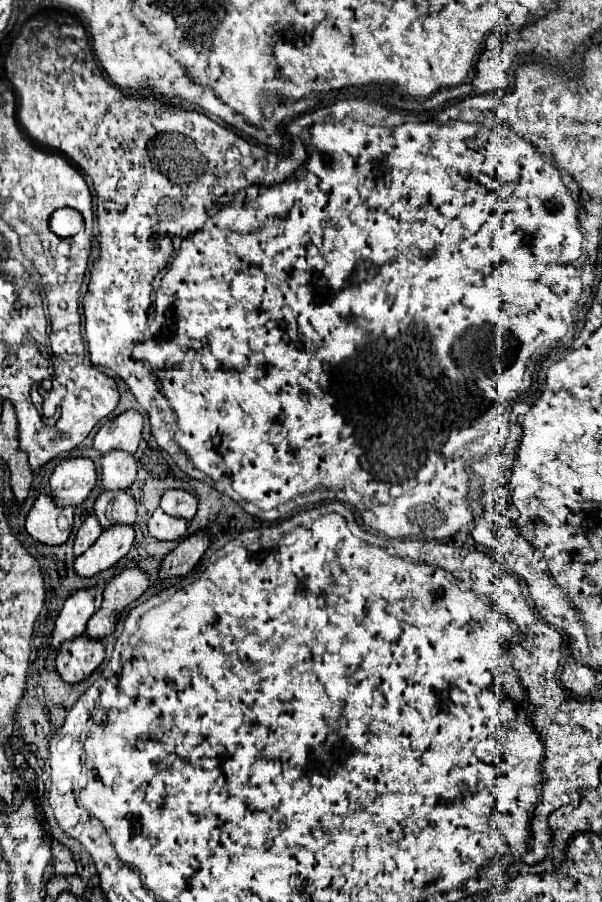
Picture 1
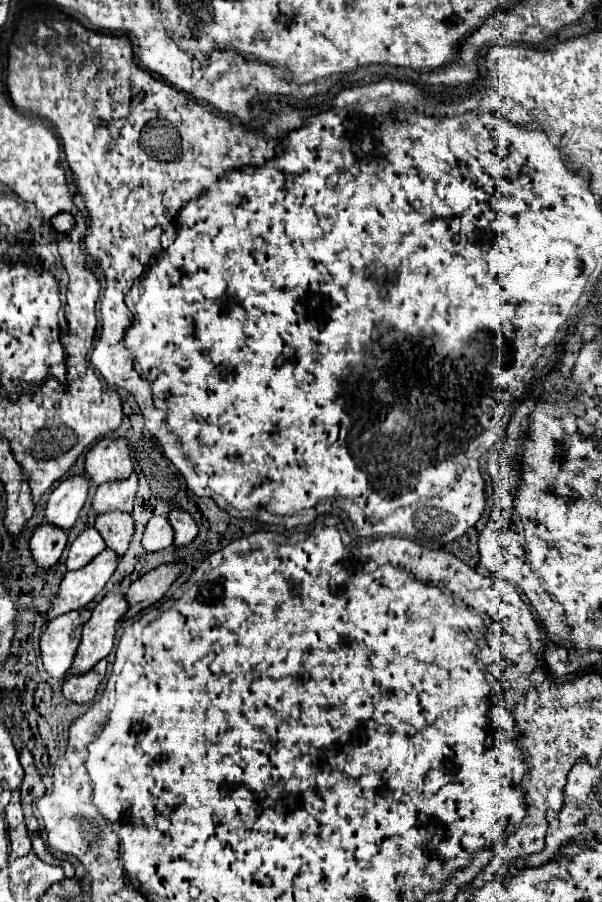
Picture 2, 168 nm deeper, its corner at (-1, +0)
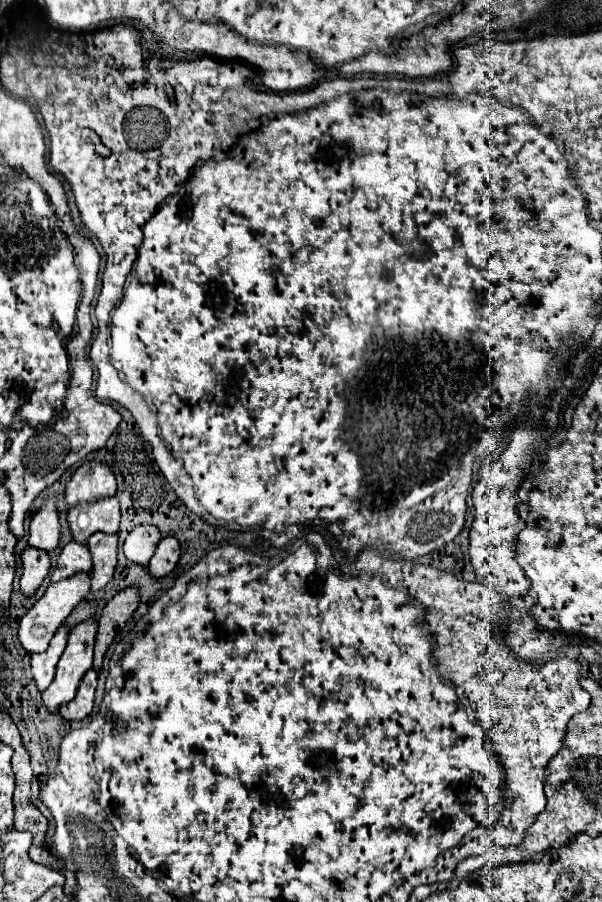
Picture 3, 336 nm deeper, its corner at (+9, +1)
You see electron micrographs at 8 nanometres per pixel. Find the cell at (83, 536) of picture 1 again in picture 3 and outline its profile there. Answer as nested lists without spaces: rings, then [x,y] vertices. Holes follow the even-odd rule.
[[[68,542],[58,558],[58,566],[52,572],[52,582],[70,578],[74,574],[88,574],[88,570],[92,570],[92,558],[86,550],[86,544],[78,544],[78,542]]]

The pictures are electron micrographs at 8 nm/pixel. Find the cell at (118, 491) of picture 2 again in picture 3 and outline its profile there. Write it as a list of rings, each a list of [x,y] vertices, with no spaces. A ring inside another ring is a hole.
[[[106,498],[94,504],[78,504],[68,512],[68,526],[76,542],[86,542],[92,534],[116,534],[120,524],[120,504],[116,498]]]

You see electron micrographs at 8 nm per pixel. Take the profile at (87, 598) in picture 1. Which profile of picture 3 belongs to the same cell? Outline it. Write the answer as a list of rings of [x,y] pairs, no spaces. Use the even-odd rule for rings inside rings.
[[[60,626],[48,650],[40,654],[32,654],[32,676],[40,692],[44,692],[52,684],[52,678],[56,674],[56,664],[66,648],[66,638],[68,638],[68,628]]]

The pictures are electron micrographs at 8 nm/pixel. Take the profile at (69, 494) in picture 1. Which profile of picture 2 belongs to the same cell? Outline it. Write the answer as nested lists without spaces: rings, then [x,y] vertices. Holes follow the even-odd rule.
[[[72,475],[64,479],[50,493],[50,499],[46,503],[46,521],[68,531],[76,523],[78,513],[84,507],[84,501],[88,497],[88,485],[90,479],[86,479],[84,475]]]

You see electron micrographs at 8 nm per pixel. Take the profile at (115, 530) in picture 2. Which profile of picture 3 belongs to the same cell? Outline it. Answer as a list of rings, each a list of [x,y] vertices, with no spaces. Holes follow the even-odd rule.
[[[92,534],[88,540],[88,550],[92,554],[92,580],[90,580],[90,590],[98,592],[104,588],[116,568],[116,546],[118,546],[118,536],[108,536],[108,534]]]

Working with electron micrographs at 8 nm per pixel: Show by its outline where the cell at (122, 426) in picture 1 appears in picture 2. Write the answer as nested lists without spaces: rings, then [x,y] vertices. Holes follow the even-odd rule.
[[[126,437],[100,439],[86,455],[86,475],[96,483],[126,479],[132,473],[130,445]]]

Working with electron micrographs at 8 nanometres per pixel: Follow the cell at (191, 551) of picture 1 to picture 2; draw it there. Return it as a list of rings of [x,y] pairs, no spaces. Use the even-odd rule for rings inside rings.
[[[184,559],[176,561],[176,563],[166,563],[160,565],[156,569],[152,569],[150,573],[142,575],[138,581],[134,581],[126,593],[130,609],[126,613],[124,619],[130,619],[134,615],[138,615],[142,609],[154,605],[156,601],[160,601],[164,597],[164,593],[168,591],[168,587],[178,579],[178,575],[184,571],[186,563]]]

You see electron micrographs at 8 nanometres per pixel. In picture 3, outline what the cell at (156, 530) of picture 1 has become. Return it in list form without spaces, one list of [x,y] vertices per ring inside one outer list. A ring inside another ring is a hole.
[[[138,526],[134,528],[126,542],[124,542],[124,554],[130,562],[136,562],[140,566],[146,566],[160,542],[160,530],[156,530],[156,526]]]

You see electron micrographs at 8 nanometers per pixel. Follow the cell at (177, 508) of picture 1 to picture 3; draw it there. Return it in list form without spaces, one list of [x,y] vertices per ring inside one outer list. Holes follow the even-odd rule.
[[[162,538],[150,564],[148,564],[148,574],[152,578],[162,578],[166,574],[170,574],[180,558],[180,544],[176,538]]]

